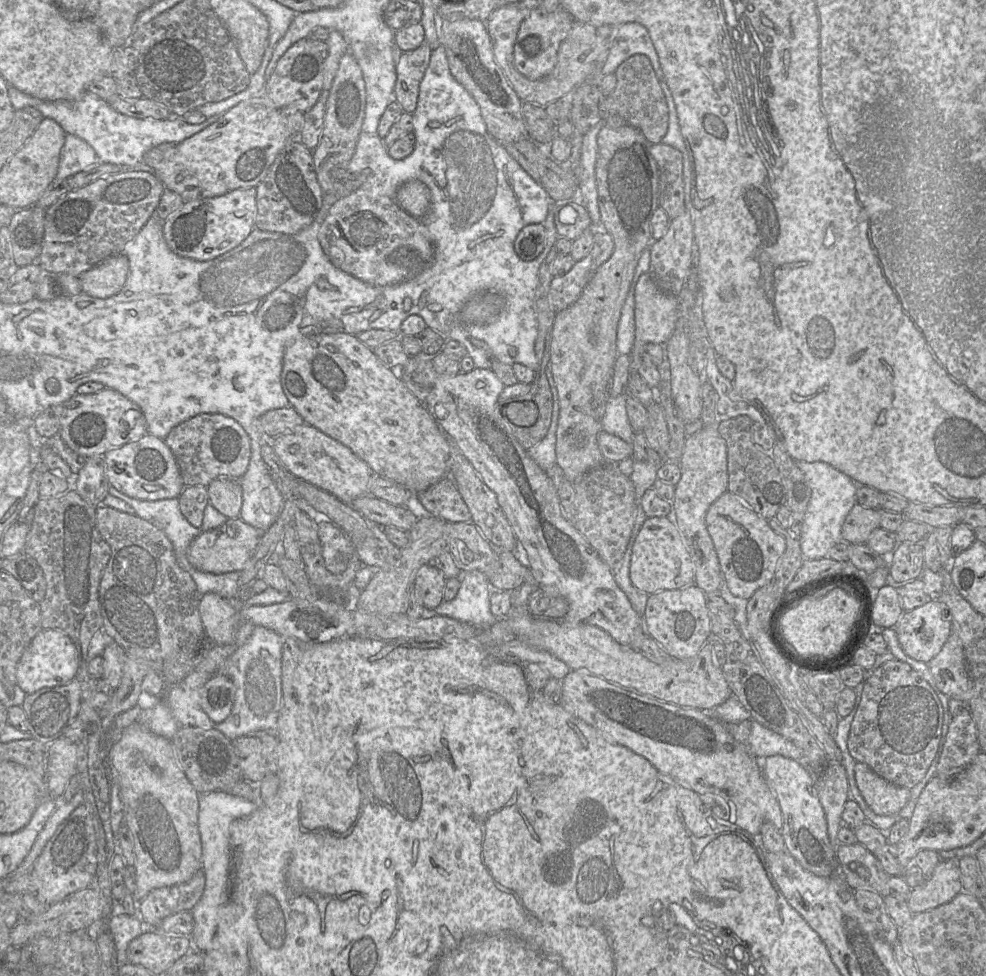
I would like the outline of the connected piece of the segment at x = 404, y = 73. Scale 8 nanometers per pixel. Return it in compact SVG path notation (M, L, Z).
M423 42L418 48L400 54L394 94L404 112L412 114L416 109L420 82L428 67L431 51L430 45Z

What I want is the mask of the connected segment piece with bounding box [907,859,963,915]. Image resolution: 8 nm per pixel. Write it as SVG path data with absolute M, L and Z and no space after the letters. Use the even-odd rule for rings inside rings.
M942 859L924 883L911 889L907 903L913 915L948 903L963 891L957 860Z

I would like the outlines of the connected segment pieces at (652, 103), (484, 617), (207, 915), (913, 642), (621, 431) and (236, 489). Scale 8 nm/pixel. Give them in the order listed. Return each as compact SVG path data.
M635 54L622 62L614 72L617 83L615 89L604 96L601 102L601 120L610 128L630 126L638 129L651 144L659 144L665 136L669 124L669 110L662 88L655 75L649 58Z
M481 571L462 572L461 586L457 595L450 601L442 601L432 612L480 627L490 627L497 619L490 611L490 595L494 591Z
M215 791L200 795L198 826L202 843L202 870L205 874L205 889L201 899L190 911L194 919L194 929L191 934L193 948L205 952L210 945L217 918L228 901L228 866L230 859L231 823L252 814L258 806L240 797L232 796L223 791Z
M939 600L903 612L895 631L904 653L928 663L942 649L952 632L949 608Z
M621 394L619 396L608 397L601 419L601 430L632 444L634 431L629 424L626 411L628 395L629 394Z
M217 478L207 486L208 500L228 519L239 518L242 506L242 489L239 479Z

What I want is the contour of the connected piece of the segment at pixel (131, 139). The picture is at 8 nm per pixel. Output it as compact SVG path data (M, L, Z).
M9 86L9 98L15 111L27 107L36 108L44 118L56 121L66 134L85 140L95 150L100 163L123 165L128 168L135 168L143 163L143 157L150 149L165 142L181 143L208 126L207 119L201 124L190 124L181 118L157 120L127 116L89 91L73 101L49 101L40 100Z

